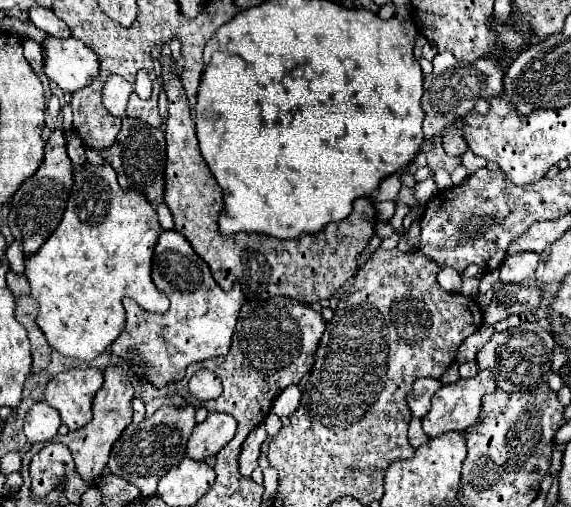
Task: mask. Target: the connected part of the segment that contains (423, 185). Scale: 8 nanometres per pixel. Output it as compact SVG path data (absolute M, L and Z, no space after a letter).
M433 172L429 174L427 180L415 184L415 196L417 196L419 204L427 204L433 198L433 194L437 194L437 192L439 192L439 188L437 188L437 184L433 180Z

